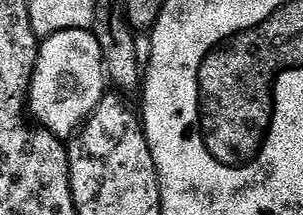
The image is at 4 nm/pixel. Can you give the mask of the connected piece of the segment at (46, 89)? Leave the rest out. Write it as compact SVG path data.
M76 25L67 31L54 31L53 34L46 36L40 42L43 44L38 44L34 64L30 69L25 94L26 106L31 106L36 119L34 122L56 137L70 136L83 121L77 113L79 101L77 89L85 85L105 85L105 76L96 55L100 50L100 40L91 31L92 36L81 28L82 26Z

